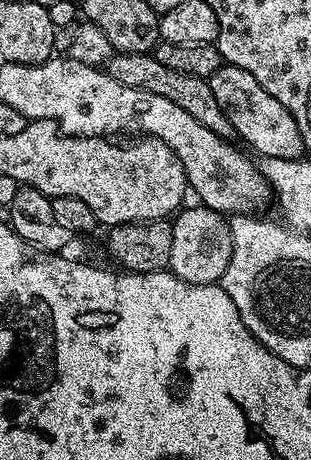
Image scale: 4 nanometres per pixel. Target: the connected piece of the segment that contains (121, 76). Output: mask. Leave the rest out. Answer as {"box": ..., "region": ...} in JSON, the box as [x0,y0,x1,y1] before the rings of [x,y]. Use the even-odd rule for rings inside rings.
{"box":[107,53,234,140],"region":[[[114,53],[107,63],[107,72],[115,80],[119,80],[119,84],[123,84],[127,88],[155,92],[155,96],[163,96],[166,100],[171,100],[171,104],[179,104],[179,108],[183,108],[183,112],[187,112],[195,120],[199,120],[199,124],[203,124],[203,128],[211,128],[211,132],[215,132],[219,137],[226,140],[234,137],[231,124],[227,120],[227,116],[223,116],[219,104],[215,104],[215,96],[206,79],[175,72],[175,68],[167,68],[165,65],[159,64],[159,60],[155,60],[152,53]]]}

